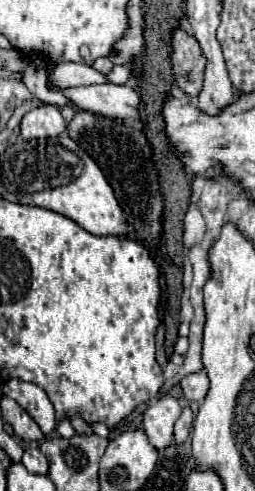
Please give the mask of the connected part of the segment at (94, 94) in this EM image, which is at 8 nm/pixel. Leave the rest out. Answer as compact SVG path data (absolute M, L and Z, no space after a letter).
M89 85L89 87L73 87L63 91L79 109L99 113L109 119L133 119L141 121L139 107L141 97L131 85Z

